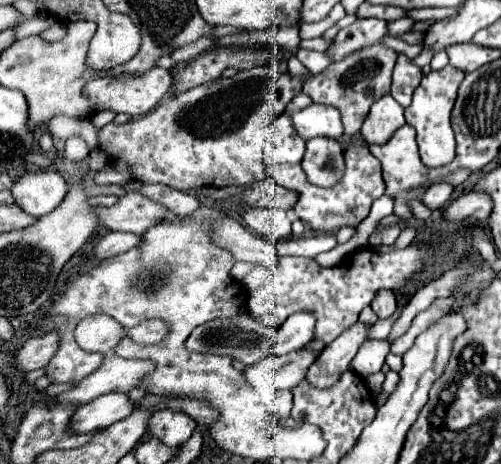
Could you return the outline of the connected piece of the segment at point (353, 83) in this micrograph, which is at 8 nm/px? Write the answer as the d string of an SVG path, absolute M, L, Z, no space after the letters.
M378 42L376 46L368 46L364 50L356 50L348 54L346 58L328 66L328 70L324 70L322 74L306 80L302 92L308 94L314 102L338 108L344 122L344 134L354 136L362 128L364 118L368 118L368 110L372 102L376 102L376 98L382 98L384 94L390 92L396 58L398 58L396 50Z

